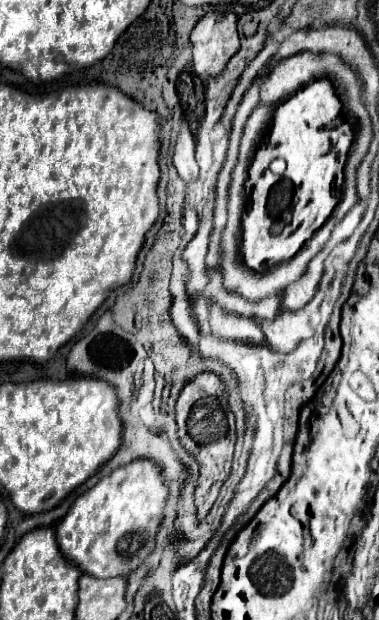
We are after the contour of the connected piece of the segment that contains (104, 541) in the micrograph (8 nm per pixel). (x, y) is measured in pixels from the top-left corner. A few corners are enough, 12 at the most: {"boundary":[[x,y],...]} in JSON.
{"boundary":[[132,460],[74,500],[56,528],[86,574],[128,576],[152,544],[168,486],[160,464]]}

